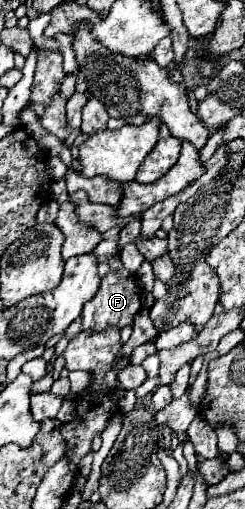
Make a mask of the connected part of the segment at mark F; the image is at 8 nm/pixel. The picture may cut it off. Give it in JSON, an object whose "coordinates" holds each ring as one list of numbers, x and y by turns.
{"coordinates":[[109,229,101,243,95,247,95,255,97,255,97,263,99,263,99,277,101,277,101,287,97,291,97,295,83,307,81,313,81,325,83,331,91,331,91,333,99,333,105,331,109,327,127,327,133,325,135,315,141,311,143,307,143,297,141,297,141,289,137,285,137,277,127,271,121,263,121,259,117,257,117,239,119,239,119,229]]}

